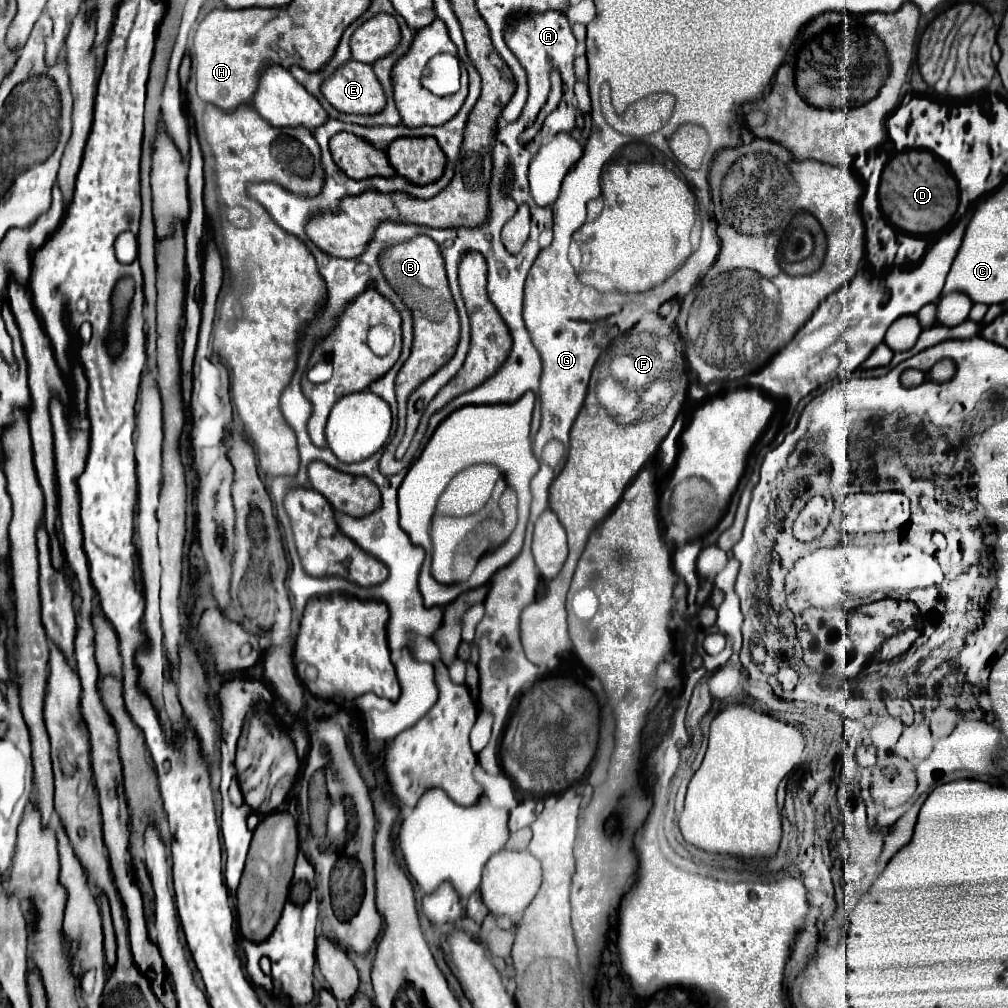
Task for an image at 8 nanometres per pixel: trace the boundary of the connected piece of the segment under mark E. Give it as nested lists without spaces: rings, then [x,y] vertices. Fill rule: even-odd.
[[[348,61],[338,67],[320,87],[326,101],[342,113],[372,115],[384,109],[384,91],[372,71],[372,65]]]

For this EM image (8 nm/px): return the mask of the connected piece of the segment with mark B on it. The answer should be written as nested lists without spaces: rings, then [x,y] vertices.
[[[416,235],[416,239],[408,241],[408,243],[398,243],[396,247],[388,247],[388,251],[384,251],[384,255],[380,255],[380,269],[384,271],[384,277],[388,279],[390,287],[404,299],[406,307],[412,311],[412,319],[414,319],[414,341],[412,341],[412,353],[408,357],[408,361],[402,365],[402,369],[398,371],[396,377],[396,397],[398,397],[398,419],[402,423],[402,419],[406,417],[406,401],[410,397],[410,393],[424,381],[428,379],[432,373],[436,373],[442,365],[448,363],[448,359],[454,355],[458,339],[460,339],[460,321],[458,321],[458,313],[454,307],[454,301],[448,293],[448,281],[446,281],[446,271],[444,271],[444,261],[440,255],[438,245],[426,237],[426,235]]]

